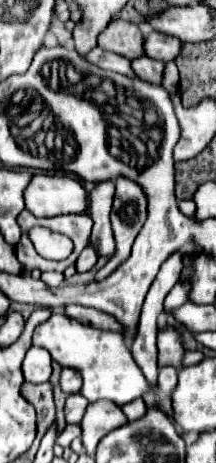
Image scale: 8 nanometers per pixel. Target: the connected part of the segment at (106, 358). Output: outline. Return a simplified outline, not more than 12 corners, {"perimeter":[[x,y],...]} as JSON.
{"perimeter":[[55,312],[33,344],[83,376],[89,402],[123,406],[147,392],[171,394],[177,370],[155,386],[123,334]]}

